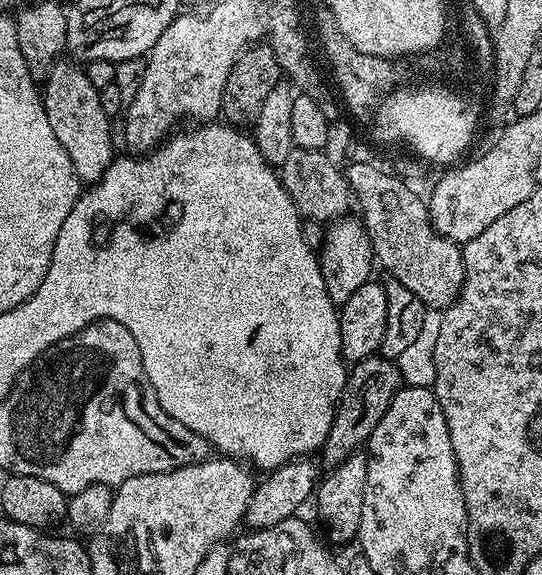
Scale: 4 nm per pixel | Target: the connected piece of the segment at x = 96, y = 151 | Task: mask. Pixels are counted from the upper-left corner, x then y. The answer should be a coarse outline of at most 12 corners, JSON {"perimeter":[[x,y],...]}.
{"perimeter":[[77,62],[46,72],[42,104],[83,184],[114,159],[111,116]]}

